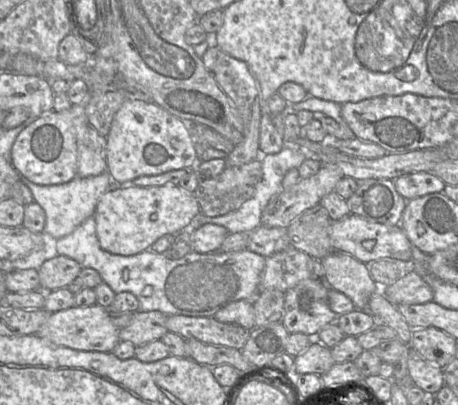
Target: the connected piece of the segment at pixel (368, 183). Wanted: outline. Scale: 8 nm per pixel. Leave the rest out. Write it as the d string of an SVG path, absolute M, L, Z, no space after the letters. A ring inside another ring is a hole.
M390 179L358 180L356 191L346 200L350 213L384 225L399 225L407 201L397 192L393 182L394 180Z

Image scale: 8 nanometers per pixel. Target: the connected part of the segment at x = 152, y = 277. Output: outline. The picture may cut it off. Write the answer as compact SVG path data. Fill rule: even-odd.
M94 216L72 233L51 241L52 254L71 257L83 268L96 269L114 292L129 291L139 300L142 312L159 311L167 316L214 317L229 304L252 300L260 292L260 279L266 258L248 249L235 252L197 253L191 251L176 260L149 249L135 255L120 255L104 250L99 242Z

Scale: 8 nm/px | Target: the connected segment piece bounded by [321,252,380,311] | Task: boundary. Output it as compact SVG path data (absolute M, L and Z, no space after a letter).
M332 252L321 263L325 283L347 296L355 309L368 311L369 299L380 287L371 279L365 264L343 252Z

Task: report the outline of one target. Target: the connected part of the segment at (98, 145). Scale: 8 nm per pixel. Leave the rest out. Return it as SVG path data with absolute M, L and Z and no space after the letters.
M91 125L76 131L77 177L97 176L107 171L107 139Z

